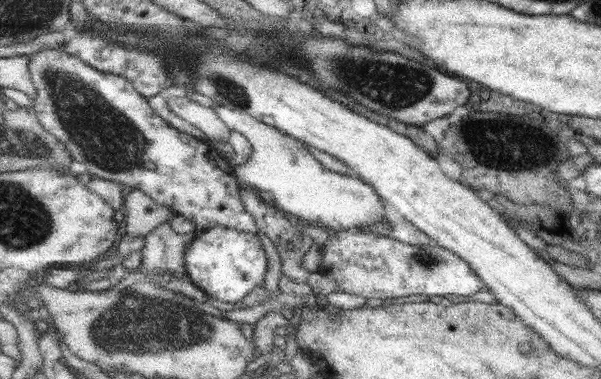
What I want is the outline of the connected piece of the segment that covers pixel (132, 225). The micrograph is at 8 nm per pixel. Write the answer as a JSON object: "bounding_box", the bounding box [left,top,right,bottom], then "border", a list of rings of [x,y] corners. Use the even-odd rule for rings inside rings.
{"bounding_box":[126,188,178,237],"border":[[[131,188],[126,195],[127,233],[131,236],[147,237],[159,226],[171,222],[178,212],[159,204],[144,190]]]}

